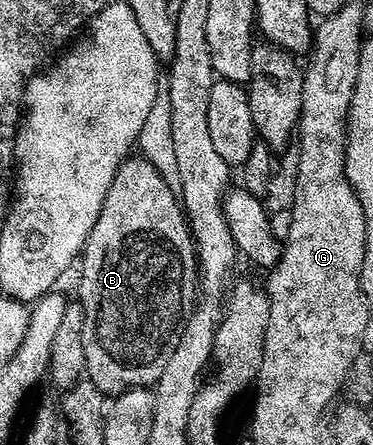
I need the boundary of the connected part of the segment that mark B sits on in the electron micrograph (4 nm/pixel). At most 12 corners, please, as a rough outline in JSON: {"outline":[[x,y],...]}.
{"outline":[[124,159],[81,252],[85,375],[157,383],[192,234],[172,184]]}

